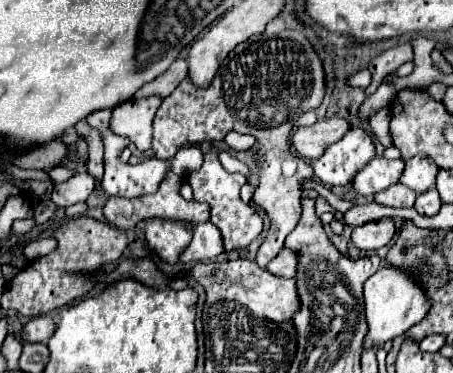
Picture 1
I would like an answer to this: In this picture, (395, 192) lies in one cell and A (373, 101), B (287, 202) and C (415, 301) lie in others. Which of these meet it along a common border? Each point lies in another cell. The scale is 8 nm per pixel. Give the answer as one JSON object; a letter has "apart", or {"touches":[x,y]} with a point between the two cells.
{"A":"apart","B":"apart","C":"apart"}

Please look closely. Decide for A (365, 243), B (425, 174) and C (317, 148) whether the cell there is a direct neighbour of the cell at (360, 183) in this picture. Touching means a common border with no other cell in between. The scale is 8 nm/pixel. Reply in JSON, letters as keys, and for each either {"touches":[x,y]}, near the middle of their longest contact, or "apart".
{"A":"apart","B":{"touches":[402,171]},"C":"apart"}

